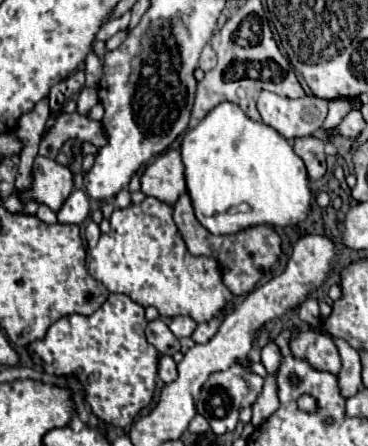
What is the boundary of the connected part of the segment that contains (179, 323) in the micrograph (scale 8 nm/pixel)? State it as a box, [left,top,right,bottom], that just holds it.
[170,315,196,337]

